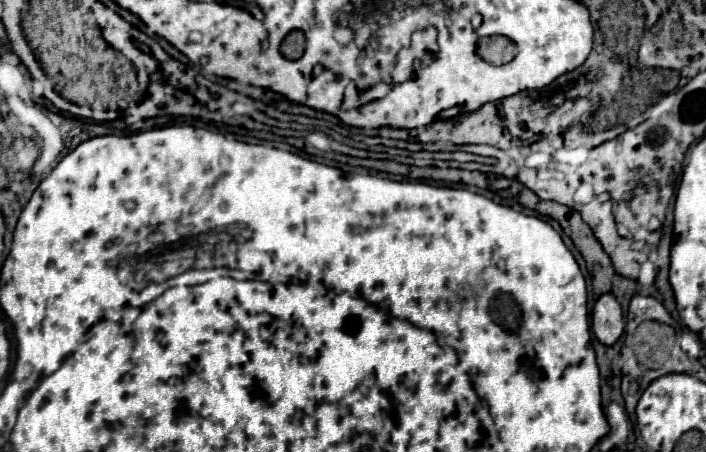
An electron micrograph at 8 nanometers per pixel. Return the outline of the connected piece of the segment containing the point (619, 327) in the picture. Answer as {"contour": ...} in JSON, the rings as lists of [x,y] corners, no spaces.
{"contour":[[[603,294],[593,308],[591,328],[597,340],[605,346],[613,346],[623,334],[623,312],[613,294]]]}

